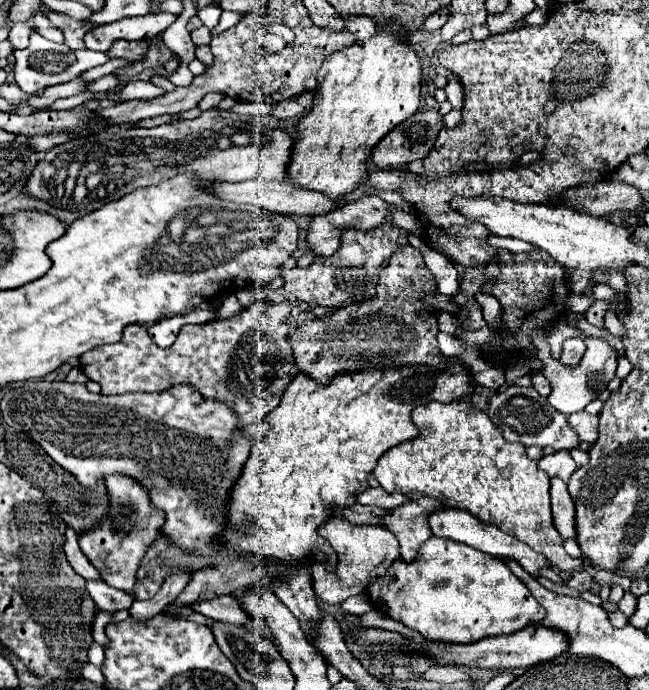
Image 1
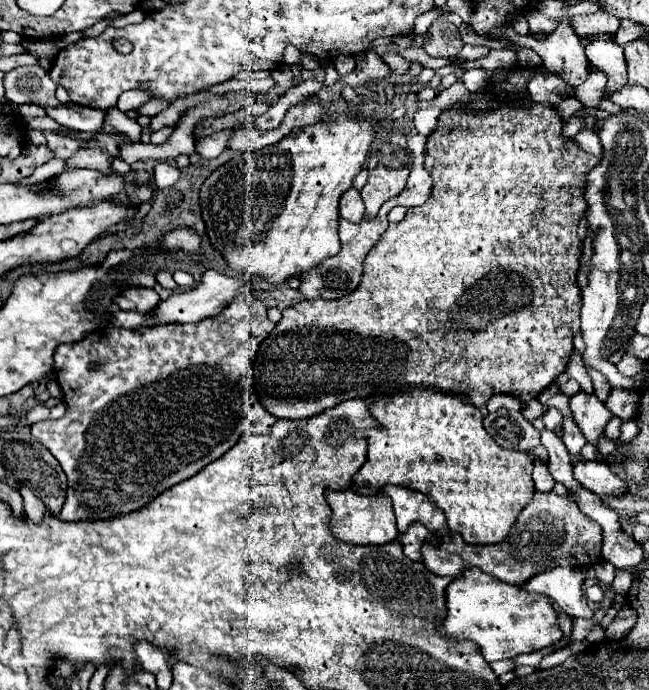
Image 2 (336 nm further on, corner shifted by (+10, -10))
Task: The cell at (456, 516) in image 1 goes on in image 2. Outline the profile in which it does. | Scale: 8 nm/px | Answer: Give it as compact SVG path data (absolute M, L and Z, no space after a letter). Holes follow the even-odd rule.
M556 566L552 570L540 572L526 580L520 588L526 592L540 592L550 596L560 610L578 618L592 618L594 612L588 608L582 594L584 576L578 568Z

